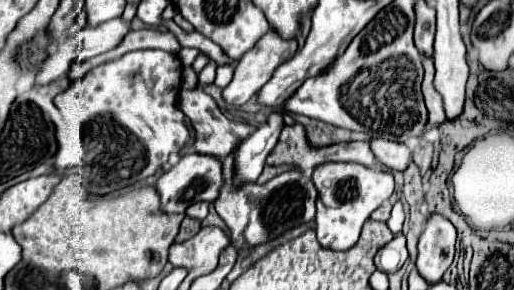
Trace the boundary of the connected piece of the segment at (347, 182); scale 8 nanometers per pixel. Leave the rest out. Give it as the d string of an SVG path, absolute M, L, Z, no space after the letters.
M329 162L317 166L313 172L313 184L317 188L319 200L331 212L317 212L315 216L315 230L317 240L323 248L329 250L347 250L351 248L361 232L363 222L377 210L389 196L393 194L393 176L383 170L373 170L361 164L343 164L343 162Z

